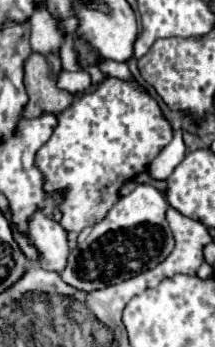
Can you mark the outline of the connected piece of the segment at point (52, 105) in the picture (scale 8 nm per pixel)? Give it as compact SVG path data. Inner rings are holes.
M31 53L29 59L25 61L25 89L29 93L29 103L23 109L23 117L35 117L41 115L43 111L47 113L61 113L63 109L67 109L73 101L73 95L67 91L61 91L55 83L57 83L57 75L61 71L61 61L55 53Z

